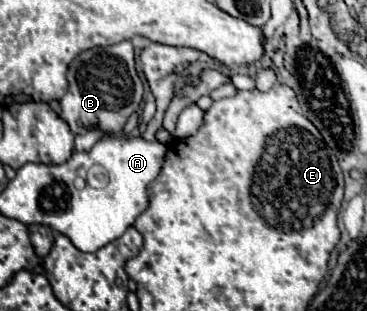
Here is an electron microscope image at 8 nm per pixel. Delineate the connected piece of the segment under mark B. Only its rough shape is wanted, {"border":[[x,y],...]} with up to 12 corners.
{"border":[[128,40],[78,54],[60,118],[120,132],[144,84]]}

